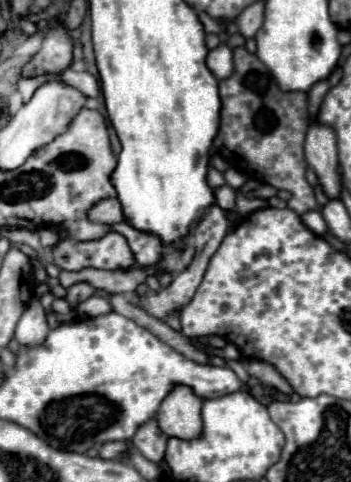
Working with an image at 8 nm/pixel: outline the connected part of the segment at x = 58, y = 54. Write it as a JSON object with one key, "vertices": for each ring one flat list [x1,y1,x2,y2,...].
{"vertices":[[64,27,52,29,52,33,44,37,38,55,26,65,24,77,30,77,36,67,42,67,48,73,64,71,70,65,70,61,72,61,72,41,68,39]]}

